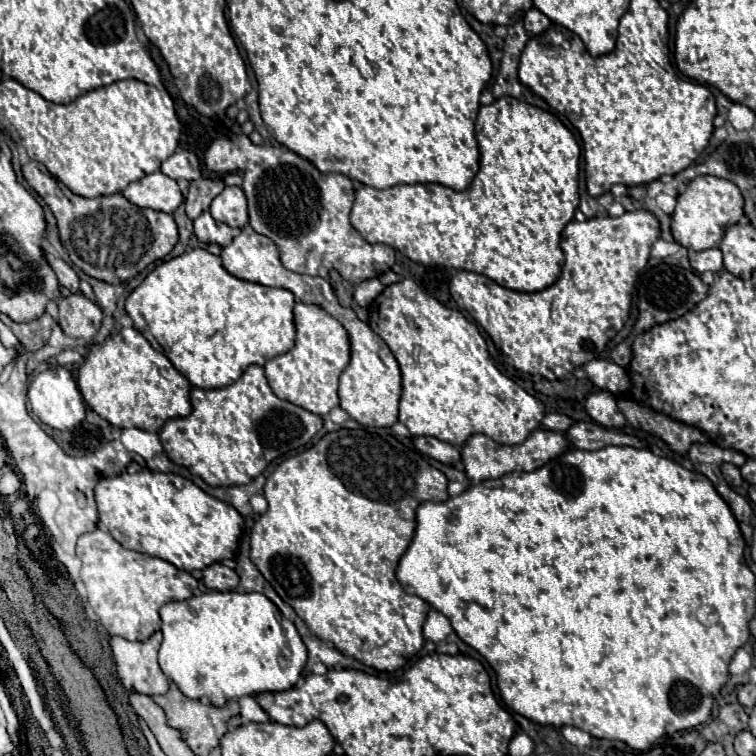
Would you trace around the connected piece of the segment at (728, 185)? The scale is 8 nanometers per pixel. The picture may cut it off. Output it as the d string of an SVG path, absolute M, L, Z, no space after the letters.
M700 175L686 185L684 193L678 195L676 209L670 217L672 219L670 231L676 243L684 245L686 249L702 251L718 247L724 237L724 231L736 225L742 215L744 215L744 199L740 195L740 189L732 181L712 175Z

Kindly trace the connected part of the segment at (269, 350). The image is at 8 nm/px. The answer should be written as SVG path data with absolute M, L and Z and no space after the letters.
M190 249L174 259L156 265L150 275L126 297L126 313L150 345L164 353L172 365L200 389L218 389L232 385L248 365L264 365L268 359L286 353L294 345L294 295L286 289L248 283L230 275L218 255L206 249Z

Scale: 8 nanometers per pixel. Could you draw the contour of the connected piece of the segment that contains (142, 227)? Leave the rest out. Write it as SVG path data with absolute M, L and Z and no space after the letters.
M38 161L22 165L22 175L54 213L60 241L66 247L70 261L90 277L112 285L130 281L150 263L166 257L178 241L178 229L172 215L136 207L122 193L94 199L80 197L54 179Z

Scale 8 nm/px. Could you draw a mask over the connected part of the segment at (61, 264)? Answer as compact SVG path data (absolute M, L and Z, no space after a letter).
M42 249L42 251L44 251L44 259L48 261L48 265L54 269L60 285L66 287L66 289L72 291L72 293L78 293L78 291L80 291L80 279L78 279L78 275L74 273L74 269L72 269L66 261L62 261L62 259L56 257L54 253L50 253L50 249Z

